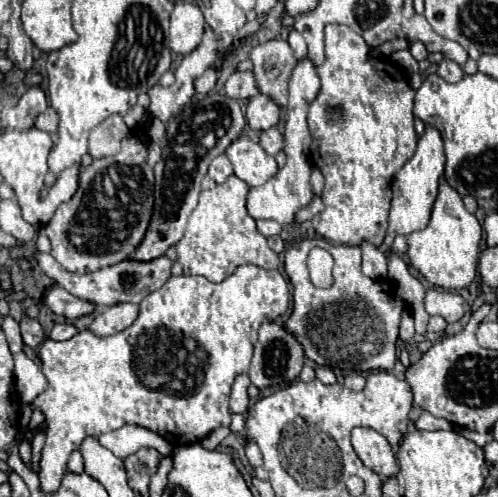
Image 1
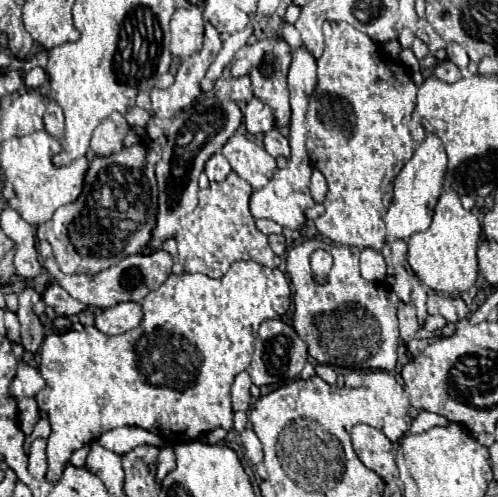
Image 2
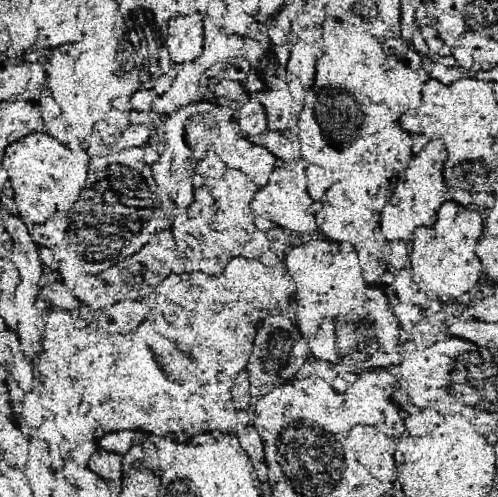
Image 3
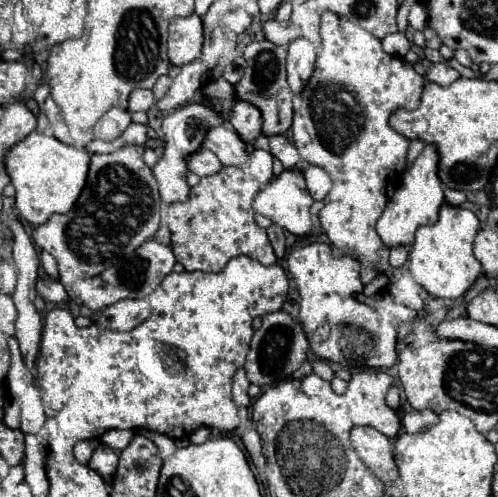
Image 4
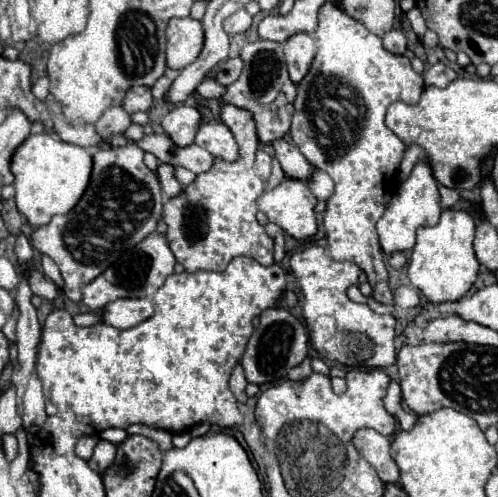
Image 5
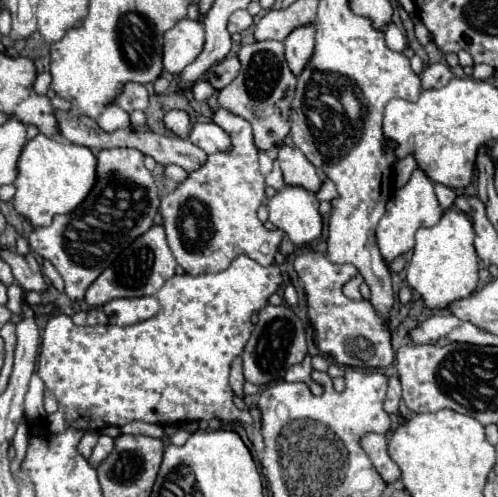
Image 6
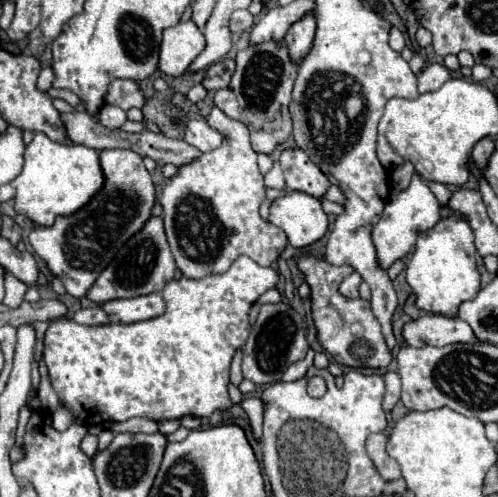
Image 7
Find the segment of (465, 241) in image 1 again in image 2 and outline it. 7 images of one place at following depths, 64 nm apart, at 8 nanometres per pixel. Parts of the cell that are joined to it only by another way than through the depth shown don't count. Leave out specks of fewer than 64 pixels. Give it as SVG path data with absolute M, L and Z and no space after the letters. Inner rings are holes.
M444 192L434 208L432 224L426 232L408 238L408 264L416 276L432 290L460 296L472 290L478 278L476 248L482 236L482 221L477 211L467 211L454 192Z

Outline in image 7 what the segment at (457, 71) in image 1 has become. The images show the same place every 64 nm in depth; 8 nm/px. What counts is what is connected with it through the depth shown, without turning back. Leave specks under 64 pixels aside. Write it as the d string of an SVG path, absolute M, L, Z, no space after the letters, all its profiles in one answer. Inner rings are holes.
M428 64L424 70L418 74L418 92L432 92L438 90L446 80L450 78L450 70L442 64Z

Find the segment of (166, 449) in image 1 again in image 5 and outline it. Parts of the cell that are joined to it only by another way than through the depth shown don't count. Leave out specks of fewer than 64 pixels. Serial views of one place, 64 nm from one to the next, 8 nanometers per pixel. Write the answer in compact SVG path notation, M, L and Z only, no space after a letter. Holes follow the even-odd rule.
M106 428L106 430L100 434L100 438L110 440L112 444L120 444L126 436L128 436L128 434L126 434L126 430L122 430L122 428Z

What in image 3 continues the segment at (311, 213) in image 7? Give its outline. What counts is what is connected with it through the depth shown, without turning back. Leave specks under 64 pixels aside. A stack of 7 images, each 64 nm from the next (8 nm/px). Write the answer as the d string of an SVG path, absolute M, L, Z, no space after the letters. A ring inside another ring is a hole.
M298 156L290 162L286 162L282 168L274 170L270 176L270 182L260 188L254 194L252 200L252 214L272 220L276 226L290 230L290 232L306 232L308 230L308 206L312 204L312 198L306 192L306 162Z

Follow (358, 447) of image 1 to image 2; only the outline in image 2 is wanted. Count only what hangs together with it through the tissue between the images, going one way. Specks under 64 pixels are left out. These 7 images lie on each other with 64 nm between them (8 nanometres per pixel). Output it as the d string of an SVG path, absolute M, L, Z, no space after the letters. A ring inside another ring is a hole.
M358 424L356 428L352 428L350 438L356 456L368 470L376 472L376 476L380 476L382 480L396 478L398 468L394 464L394 444L380 430Z

